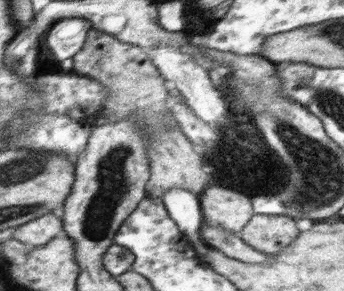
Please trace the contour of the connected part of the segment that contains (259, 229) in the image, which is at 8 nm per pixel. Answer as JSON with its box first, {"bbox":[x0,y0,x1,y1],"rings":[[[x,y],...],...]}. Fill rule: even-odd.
{"bbox":[238,213,300,255],"rings":[[[254,213],[238,235],[255,250],[274,255],[291,245],[300,231],[295,218]]]}

